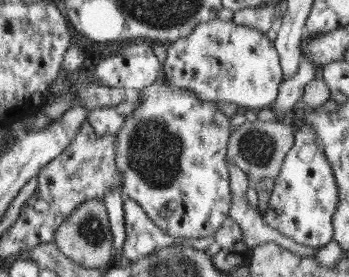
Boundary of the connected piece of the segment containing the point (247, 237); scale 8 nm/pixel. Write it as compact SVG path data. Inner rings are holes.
M233 163L231 173L233 190L232 213L234 219L239 222L238 226L241 228L245 247L251 251L261 244L275 242L275 244L287 248L289 252L293 252L293 254L297 254L301 258L314 257L318 248L297 244L294 240L283 236L278 230L269 227L267 223L260 220L257 210L249 206L244 198L245 192L248 190L245 171L241 170L239 165Z

